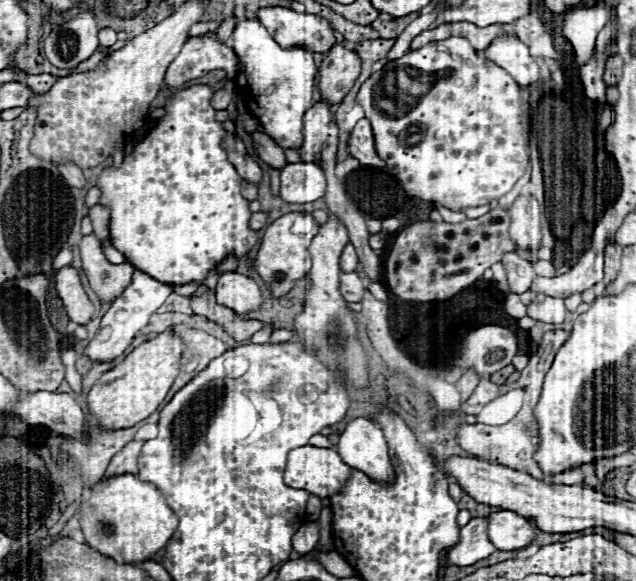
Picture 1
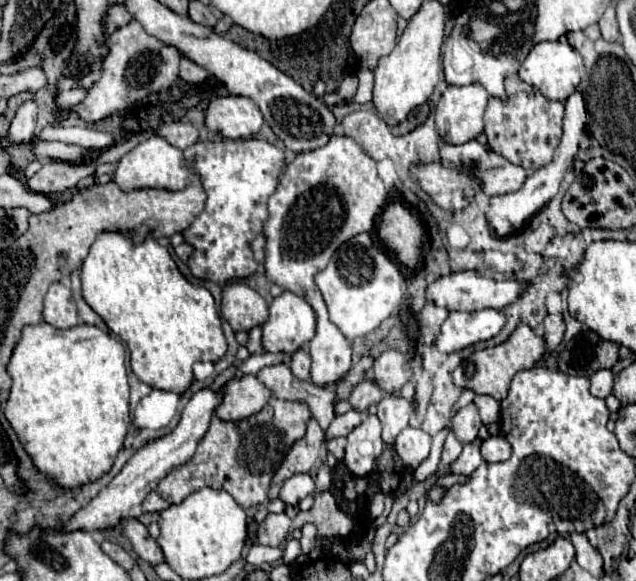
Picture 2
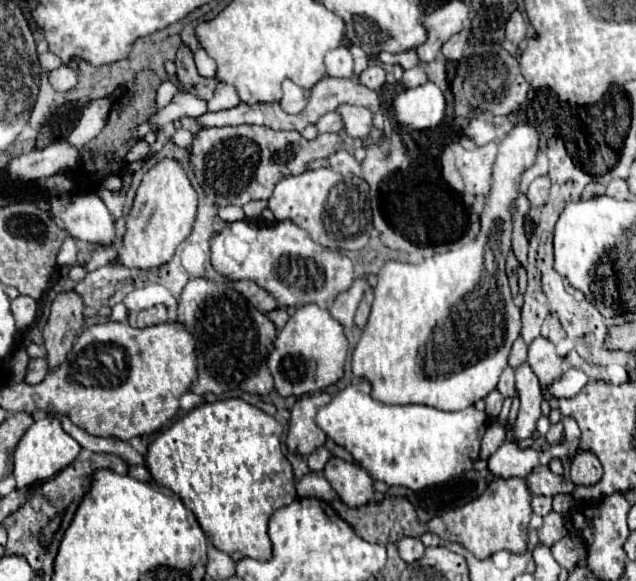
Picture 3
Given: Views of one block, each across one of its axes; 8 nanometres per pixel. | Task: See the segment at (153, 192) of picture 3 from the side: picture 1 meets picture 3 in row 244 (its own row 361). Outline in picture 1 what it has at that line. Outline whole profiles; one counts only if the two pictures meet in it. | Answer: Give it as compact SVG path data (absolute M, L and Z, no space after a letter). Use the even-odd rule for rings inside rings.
M168 330L158 334L154 340L140 344L118 366L104 372L96 380L86 398L88 412L94 416L98 428L122 430L122 428L132 428L134 424L148 418L166 398L178 374L178 360L182 356L182 350L184 350L182 340Z

